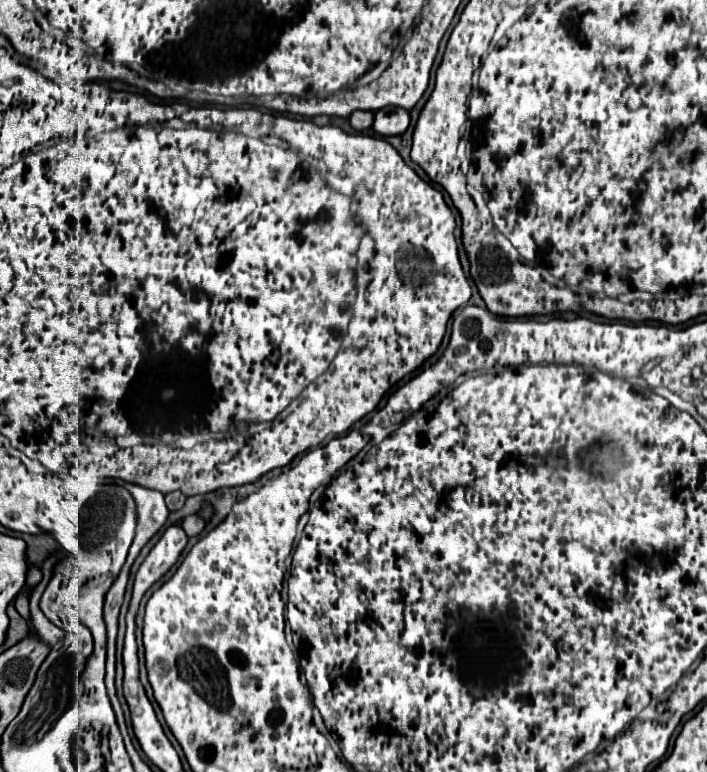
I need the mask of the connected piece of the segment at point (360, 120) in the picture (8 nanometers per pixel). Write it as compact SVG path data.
M357 110L349 116L349 122L355 130L367 130L371 128L373 124L373 118L375 118L375 112L369 112L369 110Z

